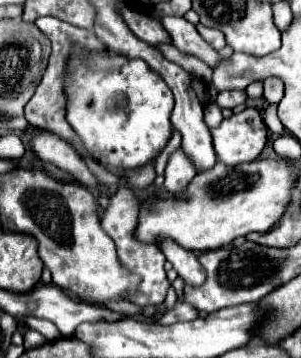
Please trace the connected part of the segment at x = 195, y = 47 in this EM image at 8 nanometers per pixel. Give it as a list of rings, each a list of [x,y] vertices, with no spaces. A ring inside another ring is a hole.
[[[161,16],[159,22],[165,28],[165,32],[169,34],[173,46],[179,48],[181,52],[205,60],[211,68],[215,68],[221,62],[221,56],[217,54],[217,50],[209,48],[209,44],[205,44],[205,40],[201,40],[195,26],[191,22],[187,22],[185,18],[181,18],[181,16]]]

